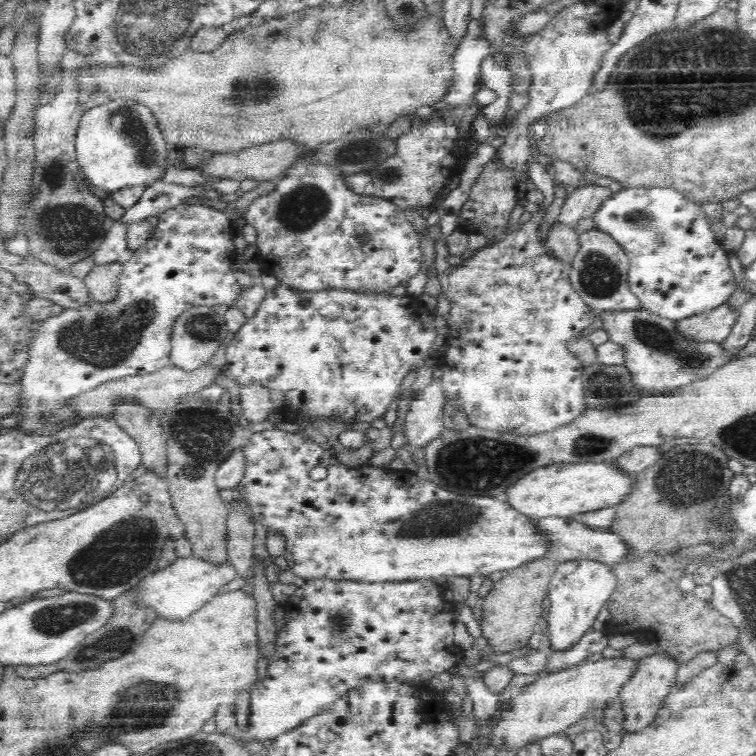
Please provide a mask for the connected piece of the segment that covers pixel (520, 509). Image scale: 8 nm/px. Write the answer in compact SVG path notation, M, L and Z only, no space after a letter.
M566 462L533 468L507 485L504 503L524 517L574 517L604 506L617 505L630 492L630 476L620 474L610 462Z

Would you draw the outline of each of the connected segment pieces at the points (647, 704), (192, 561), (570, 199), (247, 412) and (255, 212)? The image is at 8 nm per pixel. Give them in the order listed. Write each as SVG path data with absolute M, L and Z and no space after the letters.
M664 653L642 658L641 667L634 672L634 676L626 682L618 694L622 705L621 732L624 736L636 734L650 726L657 715L657 710L661 707L662 699L676 683L675 674L678 667L679 664Z
M194 555L177 558L172 565L156 572L150 579L144 580L139 585L142 589L140 599L152 605L158 615L168 616L170 619L186 618L188 614L192 614L220 594L226 584L230 584L237 578L241 578L241 570L235 568L232 560L212 561Z
M596 183L580 184L568 191L566 202L561 208L558 219L573 225L579 218L590 217L594 209L611 193L609 187Z
M250 381L240 386L240 410L242 419L251 425L266 420L274 411L270 401L269 388L260 381Z
M302 164L286 177L284 180L277 182L276 189L267 195L262 195L253 200L248 206L244 217L248 224L256 228L256 246L258 246L258 254L262 256L261 268L263 273L276 276L278 283L286 284L294 292L320 292L326 290L346 290L352 292L361 292L366 295L387 295L392 292L392 288L400 286L402 282L406 282L416 276L420 272L422 266L422 248L420 248L420 240L417 232L414 230L406 218L404 211L392 204L388 200L372 196L358 196L350 192L342 182L342 177L336 175L336 172L322 165Z

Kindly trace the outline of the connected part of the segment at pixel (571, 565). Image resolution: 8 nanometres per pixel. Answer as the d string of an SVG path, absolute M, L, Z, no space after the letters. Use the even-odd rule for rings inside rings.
M583 557L576 560L568 560L561 564L552 573L549 582L547 598L550 607L545 617L549 626L549 638L551 648L570 647L584 632L591 629L600 608L607 598L614 592L618 584L618 576L612 566L602 560L593 557Z

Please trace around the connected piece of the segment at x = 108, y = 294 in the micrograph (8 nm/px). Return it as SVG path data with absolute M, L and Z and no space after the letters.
M108 261L96 263L90 272L83 278L83 283L88 289L89 298L107 301L114 298L117 292L117 282L123 271L122 262Z

